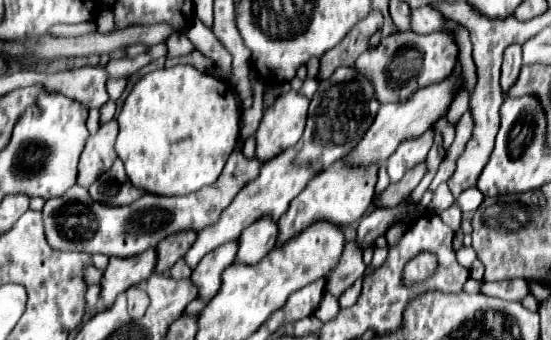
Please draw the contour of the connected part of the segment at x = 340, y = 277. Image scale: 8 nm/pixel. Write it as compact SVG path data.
M355 242L345 244L339 264L325 276L325 292L339 298L347 288L351 288L355 284L355 280L363 278L365 264L361 260L361 254L363 252L357 250Z

